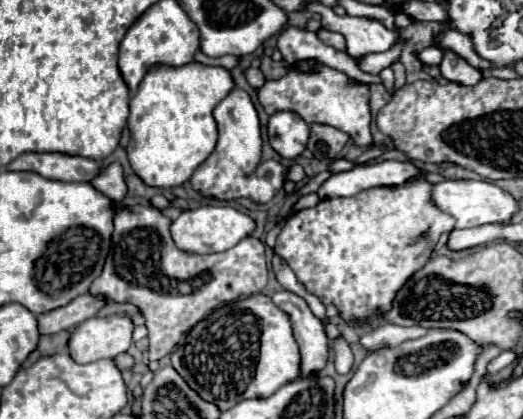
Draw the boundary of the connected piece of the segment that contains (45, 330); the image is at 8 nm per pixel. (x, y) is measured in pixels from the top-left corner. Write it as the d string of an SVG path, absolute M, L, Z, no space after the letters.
M92 293L80 295L74 301L70 301L68 305L54 309L52 313L38 315L38 329L42 335L72 329L72 327L80 325L82 321L94 317L104 305L106 305L106 299L100 295L92 295Z

